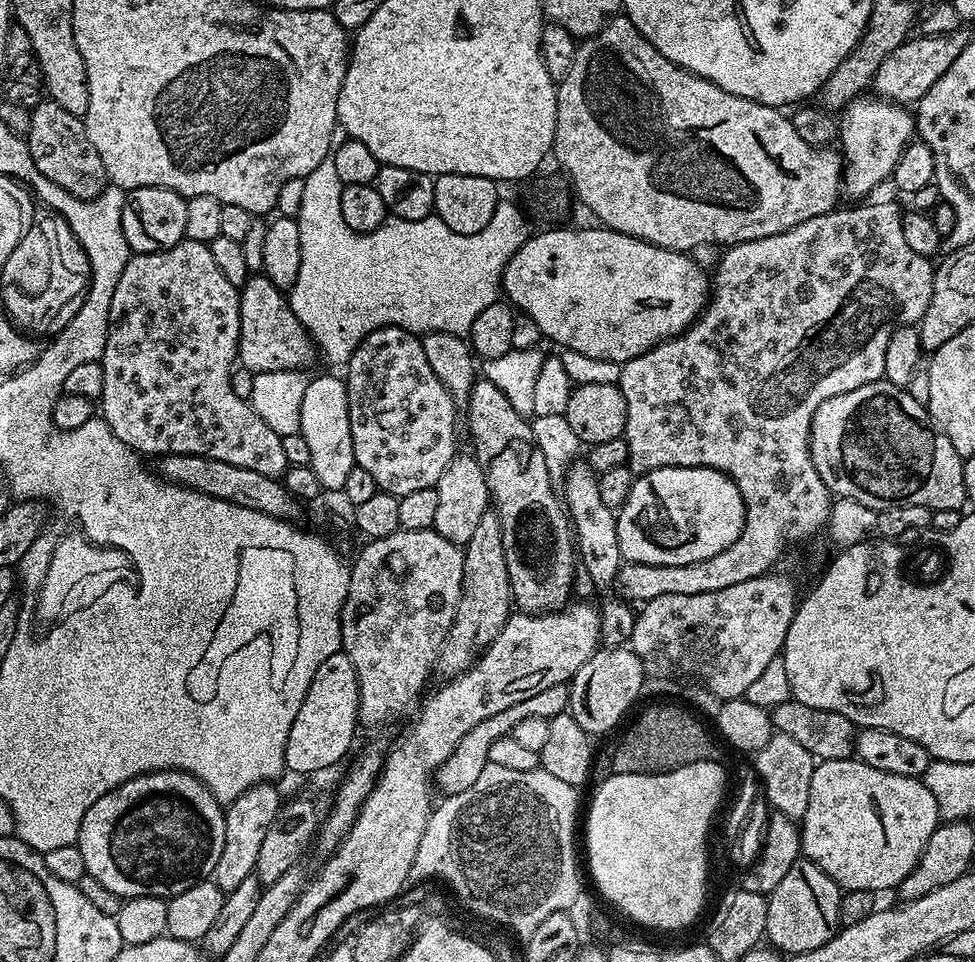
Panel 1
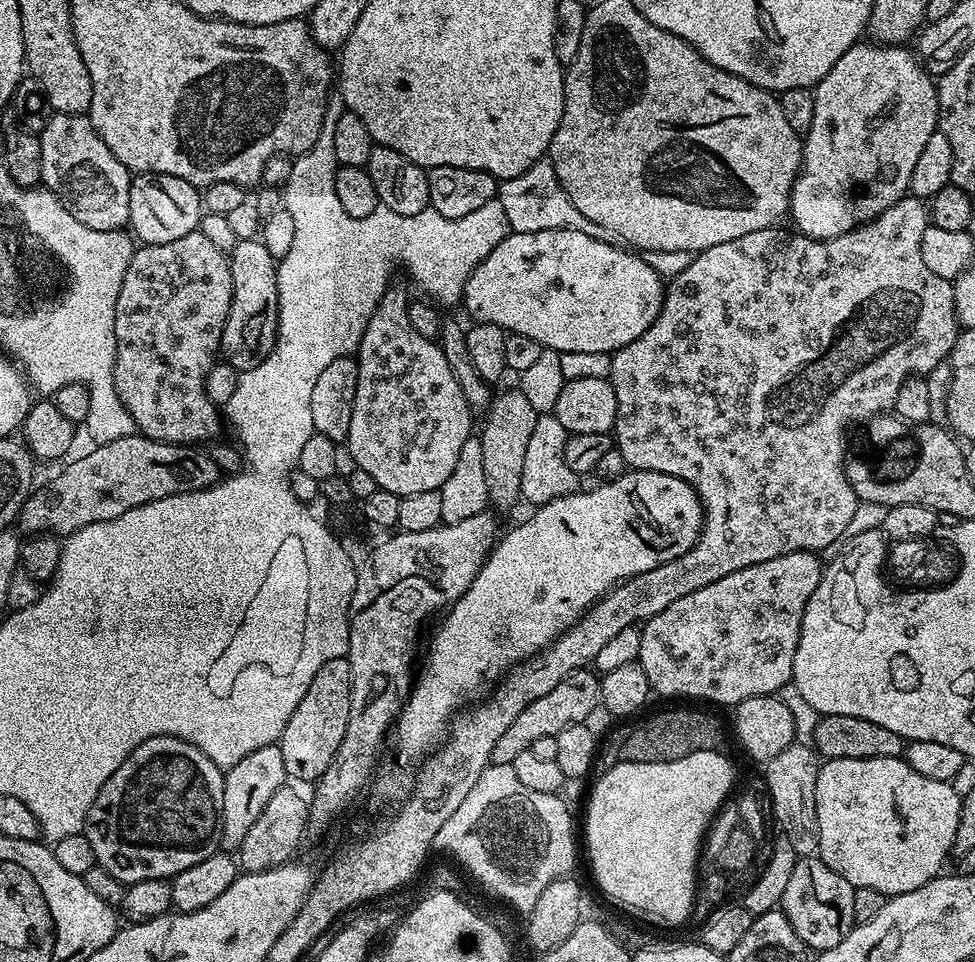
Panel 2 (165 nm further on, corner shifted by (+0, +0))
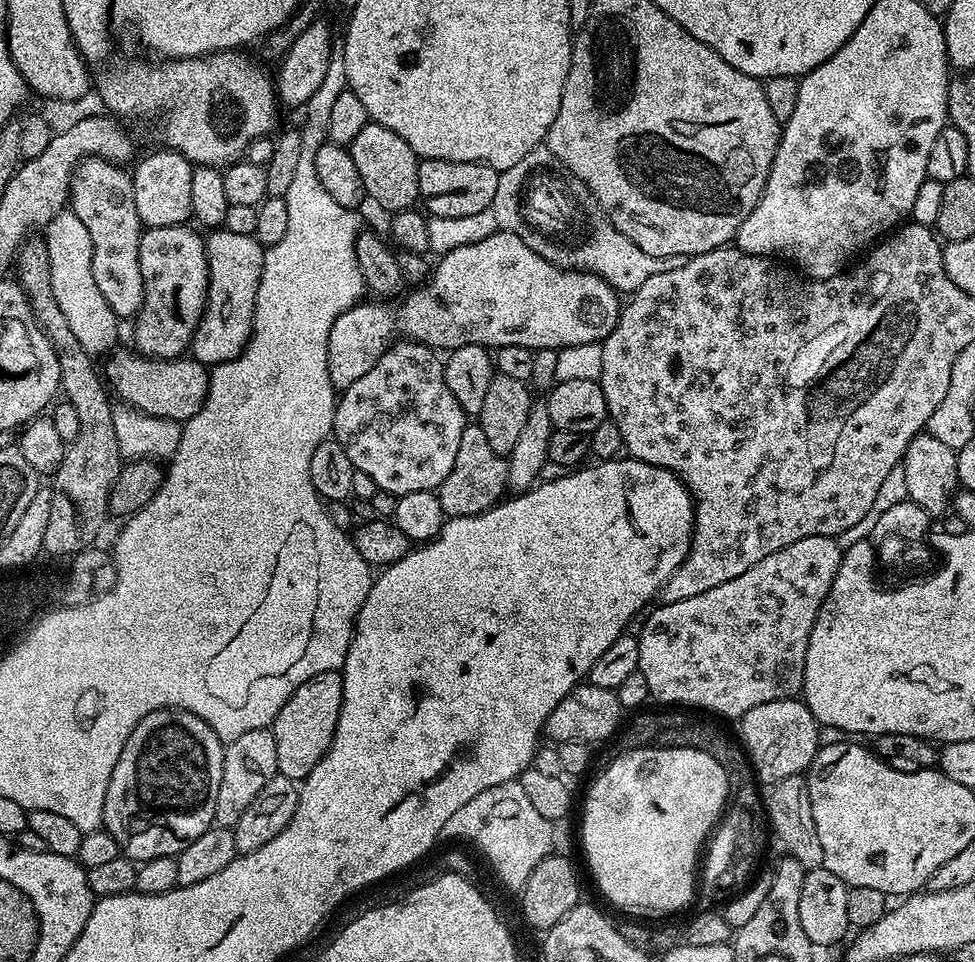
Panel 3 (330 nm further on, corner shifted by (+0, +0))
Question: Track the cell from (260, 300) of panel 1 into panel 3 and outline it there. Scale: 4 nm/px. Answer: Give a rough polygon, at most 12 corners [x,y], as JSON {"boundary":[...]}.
{"boundary":[[207,233],[208,300],[191,359],[230,362],[252,336],[265,245]]}

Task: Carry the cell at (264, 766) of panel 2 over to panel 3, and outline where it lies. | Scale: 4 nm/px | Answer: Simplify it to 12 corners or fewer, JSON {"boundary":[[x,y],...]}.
{"boundary":[[271,727],[227,741],[216,824],[233,829],[278,775]]}

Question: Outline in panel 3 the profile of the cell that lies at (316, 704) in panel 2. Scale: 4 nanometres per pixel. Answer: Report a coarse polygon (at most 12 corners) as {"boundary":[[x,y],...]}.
{"boundary":[[340,672],[302,682],[271,724],[277,773],[302,782],[332,745]]}

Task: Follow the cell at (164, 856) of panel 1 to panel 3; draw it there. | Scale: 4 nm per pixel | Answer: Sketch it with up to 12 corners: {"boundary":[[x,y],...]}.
{"boundary":[[181,708],[138,722],[103,831],[133,862],[216,824],[225,741]]}

